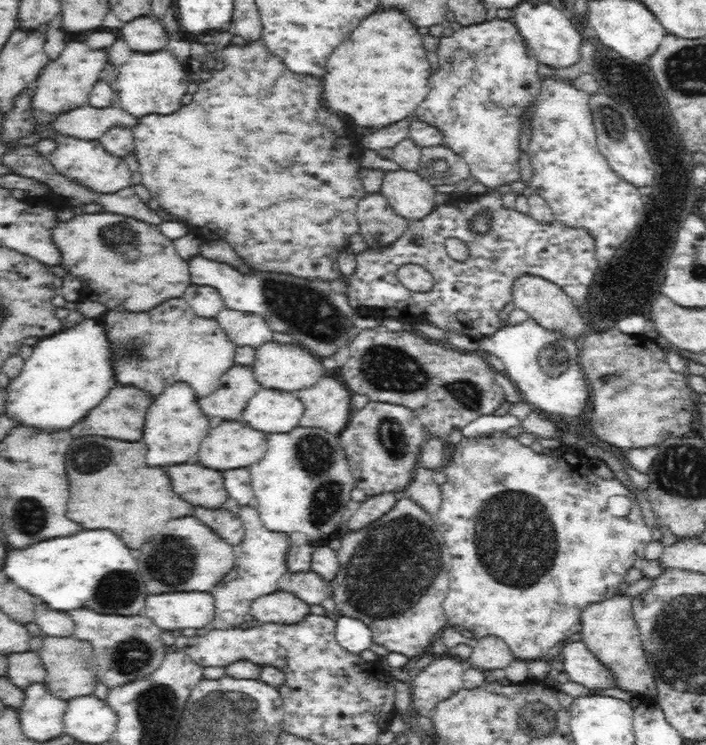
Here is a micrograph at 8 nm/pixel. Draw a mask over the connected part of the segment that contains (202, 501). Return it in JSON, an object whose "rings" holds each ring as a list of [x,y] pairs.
{"rings":[[[198,464],[170,466],[164,470],[172,490],[196,509],[218,510],[228,498],[220,472],[204,470]]]}

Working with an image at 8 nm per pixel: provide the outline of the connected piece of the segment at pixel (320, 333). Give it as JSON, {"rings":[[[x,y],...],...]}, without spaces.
{"rings":[[[196,256],[189,262],[194,285],[213,286],[230,310],[260,315],[273,332],[290,334],[293,344],[300,346],[315,360],[332,358],[356,338],[356,319],[361,312],[351,305],[351,298],[338,279],[288,274],[282,270],[238,272],[231,264],[222,264]]]}

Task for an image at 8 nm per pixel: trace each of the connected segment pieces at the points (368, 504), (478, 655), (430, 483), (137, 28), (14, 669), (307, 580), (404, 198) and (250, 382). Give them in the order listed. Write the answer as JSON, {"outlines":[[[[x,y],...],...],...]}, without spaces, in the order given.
{"outlines":[[[[382,493],[367,497],[363,502],[360,502],[360,506],[356,508],[352,517],[345,524],[352,531],[364,529],[371,522],[374,522],[376,518],[386,514],[396,501],[393,493]]],[[[482,638],[477,640],[470,657],[463,663],[467,668],[480,670],[481,673],[486,670],[486,674],[489,676],[493,670],[508,668],[515,660],[508,645],[502,639]]],[[[420,465],[415,471],[411,484],[404,490],[404,496],[412,500],[432,518],[437,517],[440,512],[442,495],[441,487],[434,482],[432,471],[428,471]]],[[[134,18],[120,28],[122,40],[134,52],[156,52],[168,44],[169,38],[158,18]]],[[[37,652],[10,654],[6,660],[8,660],[7,676],[10,682],[22,690],[32,684],[43,684],[47,677],[47,670]]],[[[312,571],[291,575],[286,572],[280,579],[279,591],[292,594],[309,606],[321,605],[323,600],[331,597],[327,581]]],[[[396,170],[396,172],[385,172],[382,178],[382,187],[379,193],[386,197],[388,204],[397,215],[409,220],[424,218],[430,214],[436,205],[434,194],[435,187],[429,180],[423,179],[422,175],[404,170]]],[[[235,364],[220,377],[215,393],[198,399],[197,403],[200,412],[213,424],[218,420],[236,420],[260,389],[251,367]]]]}

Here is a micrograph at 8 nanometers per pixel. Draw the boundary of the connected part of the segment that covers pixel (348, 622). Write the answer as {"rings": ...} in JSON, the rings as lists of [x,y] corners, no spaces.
{"rings":[[[344,616],[335,621],[335,639],[344,651],[356,656],[373,643],[371,631],[362,622]]]}

